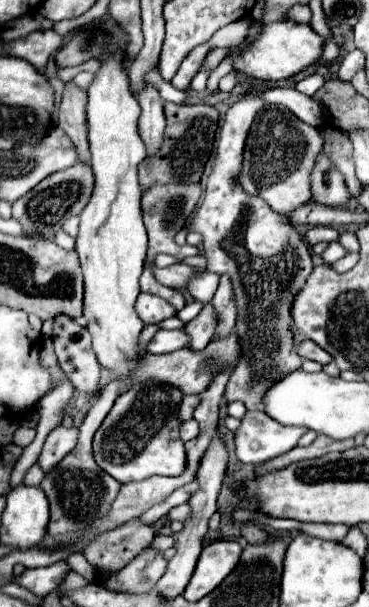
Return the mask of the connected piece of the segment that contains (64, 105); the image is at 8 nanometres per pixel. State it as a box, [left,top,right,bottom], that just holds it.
[58,82,90,162]

